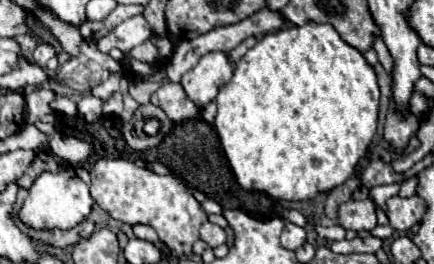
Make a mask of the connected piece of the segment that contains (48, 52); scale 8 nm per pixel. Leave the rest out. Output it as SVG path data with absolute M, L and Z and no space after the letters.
M38 42L38 46L36 46L36 50L34 50L34 62L38 64L38 66L46 66L46 62L50 60L54 56L54 48L50 46L50 44L44 44L44 42Z

